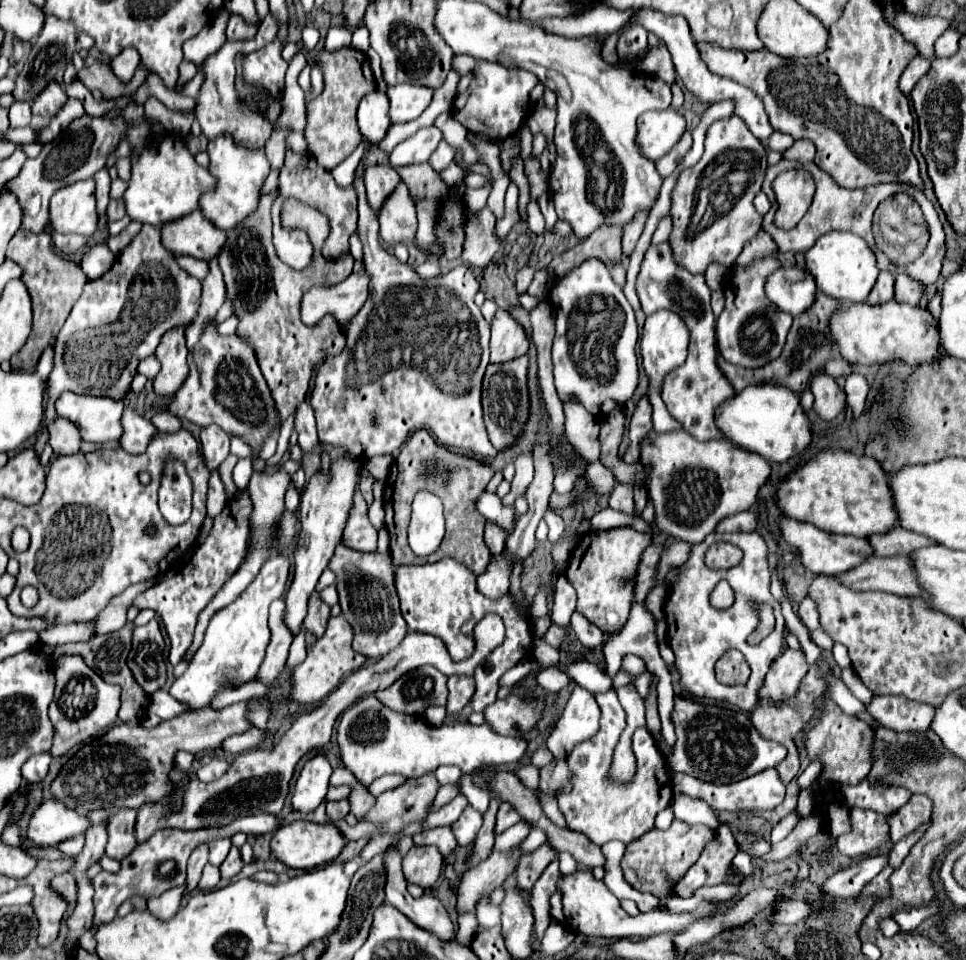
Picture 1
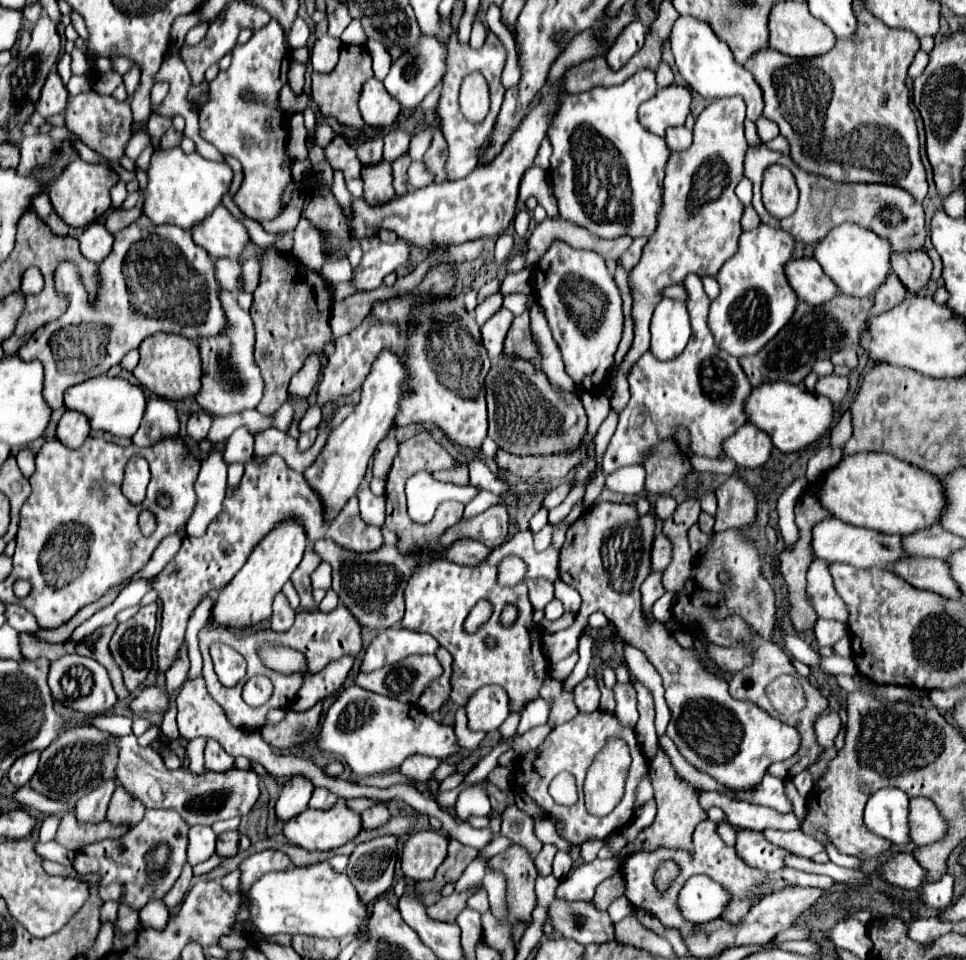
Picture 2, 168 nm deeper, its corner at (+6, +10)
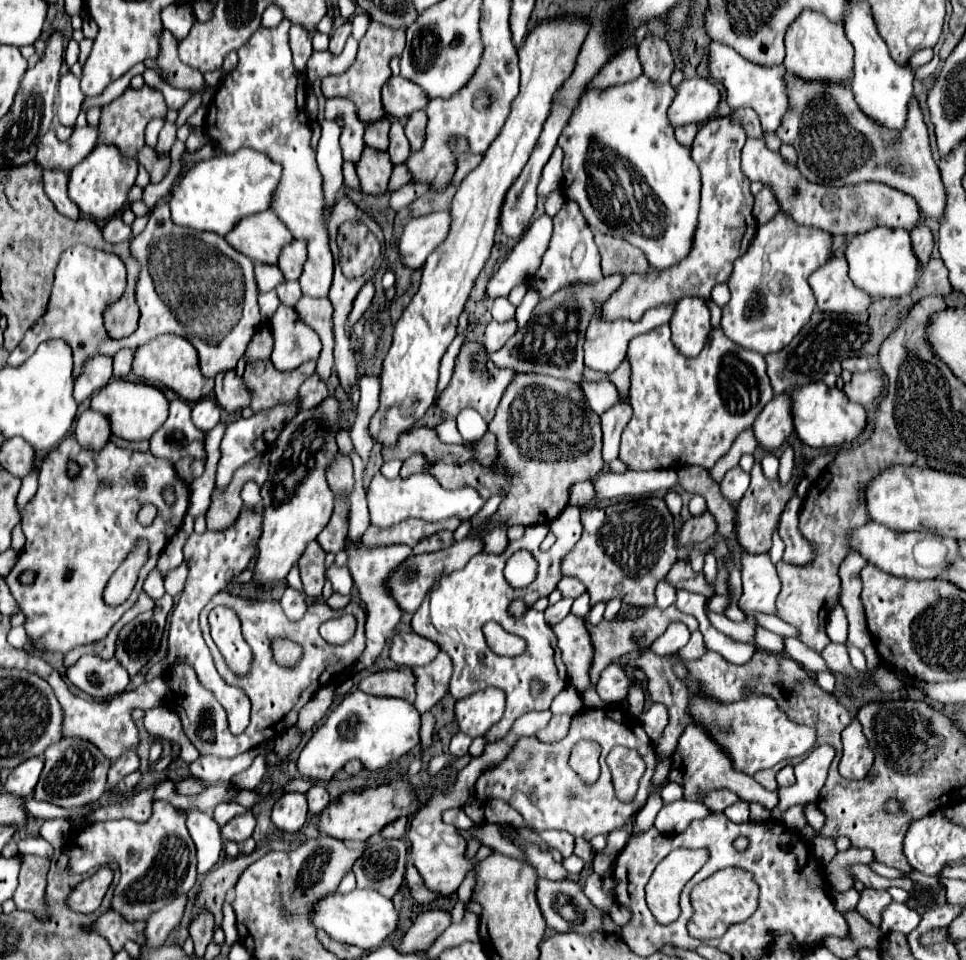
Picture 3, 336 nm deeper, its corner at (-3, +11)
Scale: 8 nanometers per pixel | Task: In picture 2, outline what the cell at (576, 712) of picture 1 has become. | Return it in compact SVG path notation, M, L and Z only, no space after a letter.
M586 676L574 688L574 702L580 712L594 712L600 706L600 688L594 676Z

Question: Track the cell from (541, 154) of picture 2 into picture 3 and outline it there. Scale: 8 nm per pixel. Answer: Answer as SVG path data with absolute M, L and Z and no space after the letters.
M556 146L551 159L547 161L543 167L539 187L537 187L537 195L539 197L547 197L551 191L561 187L561 179L563 179L563 150Z

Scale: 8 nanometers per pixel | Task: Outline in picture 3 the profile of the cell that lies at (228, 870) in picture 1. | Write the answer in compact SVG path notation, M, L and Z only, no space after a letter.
M249 811L247 815L239 815L235 819L231 819L221 831L223 831L223 837L229 839L229 841L235 841L235 843L243 843L245 839L251 837L255 829L255 817L253 813Z

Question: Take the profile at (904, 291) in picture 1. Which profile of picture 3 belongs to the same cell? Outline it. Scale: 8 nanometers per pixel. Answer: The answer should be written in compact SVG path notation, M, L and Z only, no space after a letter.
M919 225L915 231L911 231L911 243L913 243L913 251L915 251L921 267L927 265L929 255L933 251L933 235L931 235L929 227L927 225Z

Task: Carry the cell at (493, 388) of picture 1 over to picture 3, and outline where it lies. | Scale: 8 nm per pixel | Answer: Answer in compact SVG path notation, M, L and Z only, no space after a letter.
M515 373L513 381L507 385L489 429L497 437L501 465L517 471L517 477L505 479L491 469L471 465L471 461L463 465L435 463L429 469L429 473L445 489L459 489L469 485L475 487L483 499L489 499L495 493L505 493L503 503L493 515L493 521L503 525L493 529L489 535L483 535L485 551L497 555L505 551L505 529L509 525L549 525L559 515L559 511L567 507L569 485L575 481L595 479L595 475L603 469L605 463L601 459L599 415L587 407L581 387L575 387L577 385L571 381L553 379L541 373Z

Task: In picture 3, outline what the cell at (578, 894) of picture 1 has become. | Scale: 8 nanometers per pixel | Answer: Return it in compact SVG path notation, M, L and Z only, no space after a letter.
M591 873L583 885L583 893L597 905L597 907L603 907L603 911L609 911L611 907L611 901L609 897L603 893L601 889L601 879L597 877L597 873Z

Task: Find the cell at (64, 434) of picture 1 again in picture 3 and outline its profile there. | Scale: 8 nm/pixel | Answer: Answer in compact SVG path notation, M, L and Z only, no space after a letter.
M87 409L79 415L75 425L75 437L83 449L99 451L109 441L109 435L111 435L111 427L99 411Z

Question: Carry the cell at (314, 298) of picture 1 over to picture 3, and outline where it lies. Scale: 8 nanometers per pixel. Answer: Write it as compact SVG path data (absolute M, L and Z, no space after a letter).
M437 211L411 219L405 225L397 245L401 265L409 269L423 267L429 253L447 237L447 227L449 227L447 211Z

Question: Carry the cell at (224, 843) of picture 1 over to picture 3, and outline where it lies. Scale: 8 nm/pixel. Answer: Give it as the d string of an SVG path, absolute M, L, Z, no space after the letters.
M191 811L187 815L187 829L197 847L197 861L199 861L197 869L203 875L209 869L213 869L221 857L221 849L223 849L221 827L215 823L211 813Z

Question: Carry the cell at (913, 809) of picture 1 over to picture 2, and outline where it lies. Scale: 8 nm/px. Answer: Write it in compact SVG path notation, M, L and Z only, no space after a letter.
M928 798L910 800L910 836L916 846L934 844L948 834L948 820Z

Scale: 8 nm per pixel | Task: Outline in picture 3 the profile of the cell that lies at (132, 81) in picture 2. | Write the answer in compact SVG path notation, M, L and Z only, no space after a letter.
M165 121L163 129L161 129L161 133L159 133L159 141L157 141L157 151L159 151L159 153L169 153L171 145L173 145L173 141L175 141L175 131L177 131L177 127L175 127L173 123Z

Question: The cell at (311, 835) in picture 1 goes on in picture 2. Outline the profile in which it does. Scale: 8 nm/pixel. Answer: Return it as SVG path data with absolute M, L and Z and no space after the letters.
M338 798L338 802L334 804L334 808L328 808L328 810L312 810L312 808L306 808L302 814L294 816L290 822L286 822L284 836L292 844L302 846L306 850L332 850L332 848L344 846L346 842L354 840L360 830L362 830L360 814L358 812L352 812L346 806L346 802L342 798Z

